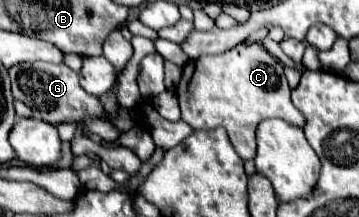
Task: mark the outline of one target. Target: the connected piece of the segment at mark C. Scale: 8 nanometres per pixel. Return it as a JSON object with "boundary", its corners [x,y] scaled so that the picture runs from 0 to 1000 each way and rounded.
{"boundary":[[[660,203],[604,249],[521,276],[493,396],[504,544],[543,599],[593,599],[621,581],[677,737],[710,728],[713,599],[738,544],[783,544],[844,590],[850,544],[811,470],[811,406],[788,341],[788,295],[760,267],[727,203]]]}

